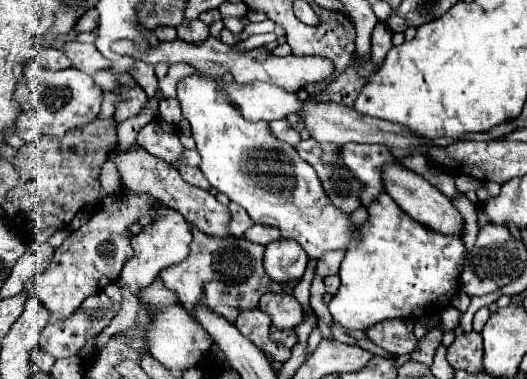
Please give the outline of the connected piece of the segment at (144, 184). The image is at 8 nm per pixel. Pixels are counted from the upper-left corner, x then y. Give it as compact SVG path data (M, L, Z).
M139 146L133 150L127 150L127 152L119 152L119 154L111 152L109 158L117 164L121 180L127 188L131 188L135 192L147 192L147 194L155 196L157 200L161 200L165 206L179 210L187 222L191 222L193 226L199 226L199 230L207 232L209 236L215 236L215 238L229 236L229 232L227 232L229 208L225 204L219 204L215 200L215 196L209 194L207 190L193 186L193 184L187 184L171 164L163 162L161 158L151 156L149 152L145 152Z

